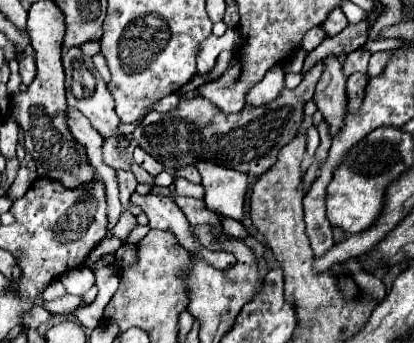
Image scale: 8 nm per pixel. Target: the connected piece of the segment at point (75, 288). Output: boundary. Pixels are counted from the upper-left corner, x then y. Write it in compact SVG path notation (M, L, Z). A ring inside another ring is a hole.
M84 267L64 273L64 277L60 277L60 281L66 287L68 294L83 296L95 284L96 278L89 268Z

